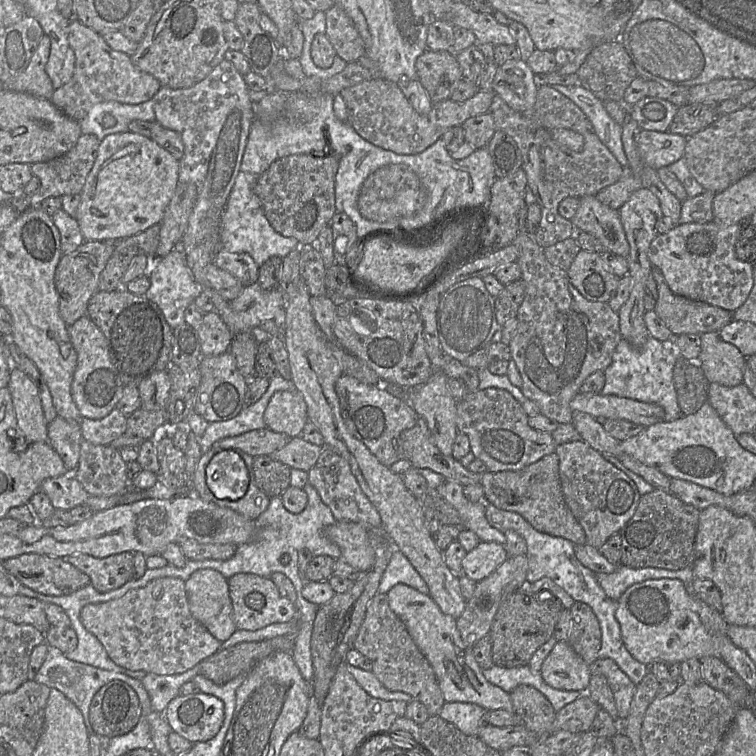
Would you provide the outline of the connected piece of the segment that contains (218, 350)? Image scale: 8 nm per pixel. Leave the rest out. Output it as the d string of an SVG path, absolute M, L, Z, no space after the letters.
M216 311L204 314L197 328L203 357L223 354L230 350L234 333Z

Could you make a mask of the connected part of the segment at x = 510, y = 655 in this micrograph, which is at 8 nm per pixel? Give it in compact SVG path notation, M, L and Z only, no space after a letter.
M516 591L500 604L490 629L494 665L511 668L528 665L533 654L552 636L564 607L549 592L526 594Z

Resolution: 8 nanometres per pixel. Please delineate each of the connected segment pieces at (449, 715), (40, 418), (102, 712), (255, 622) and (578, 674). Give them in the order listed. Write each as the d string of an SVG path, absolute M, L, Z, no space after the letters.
M445 702L438 715L464 734L477 736L479 728L484 724L485 713L486 710L477 704Z
M11 367L8 385L17 420L16 451L25 451L34 442L48 442L39 390L32 379L17 367Z
M114 680L94 695L89 716L95 733L111 738L131 731L140 721L142 709L135 690L123 681Z
M239 573L227 579L232 604L232 619L237 630L256 631L270 624L296 619L297 607L283 597L270 578L250 573Z
M558 641L544 660L540 674L552 688L584 694L592 675L589 666L567 641Z

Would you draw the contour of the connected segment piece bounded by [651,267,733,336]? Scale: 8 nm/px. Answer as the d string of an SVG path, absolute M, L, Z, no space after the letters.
M658 268L651 274L658 290L654 311L673 335L718 332L732 320L728 310L673 293Z

